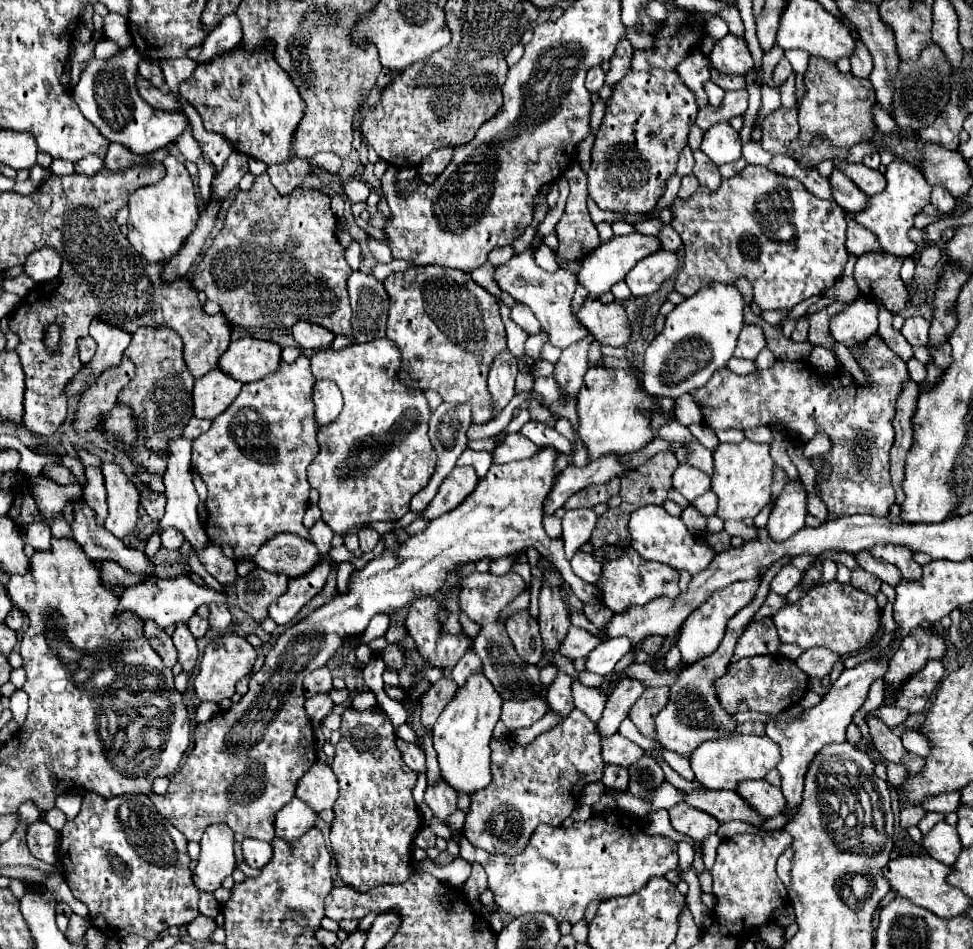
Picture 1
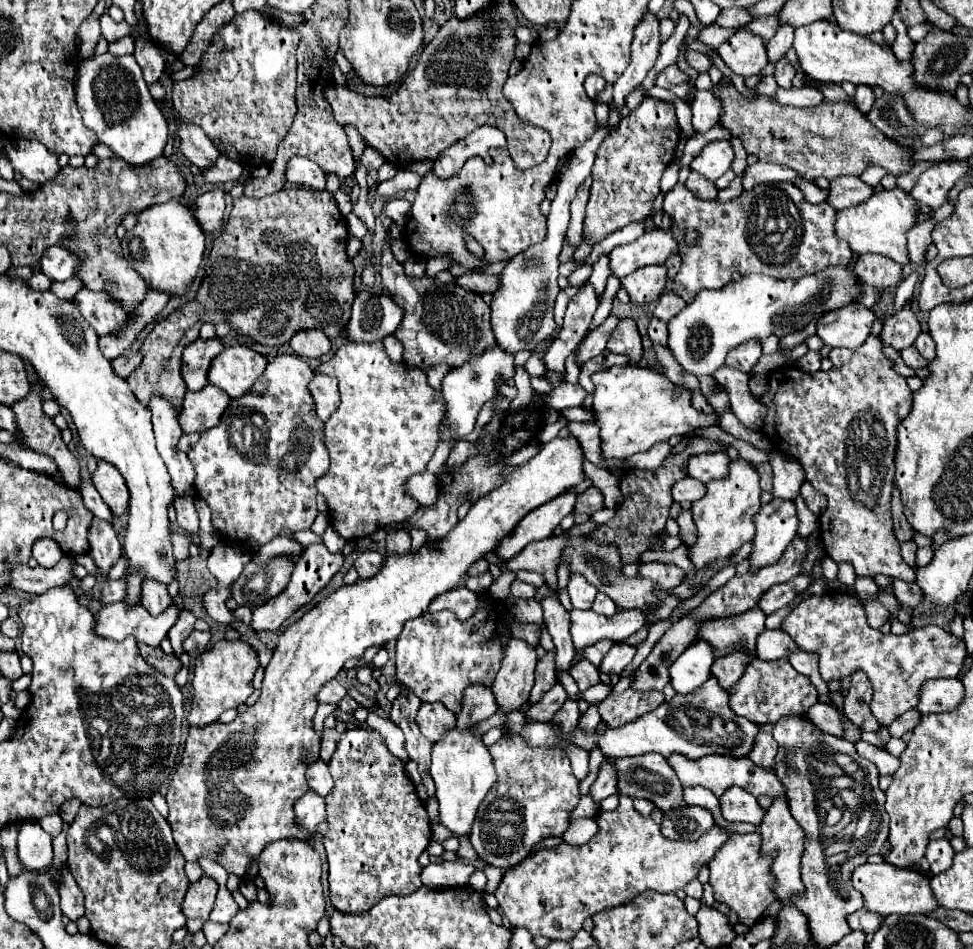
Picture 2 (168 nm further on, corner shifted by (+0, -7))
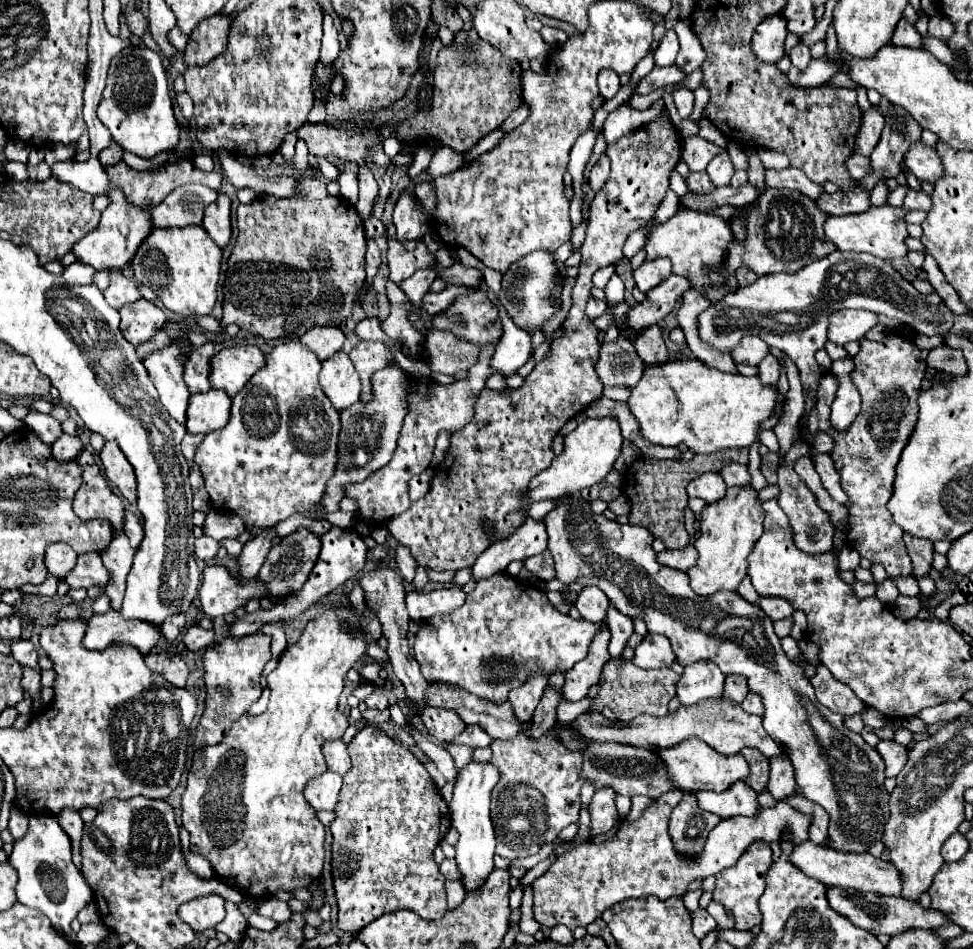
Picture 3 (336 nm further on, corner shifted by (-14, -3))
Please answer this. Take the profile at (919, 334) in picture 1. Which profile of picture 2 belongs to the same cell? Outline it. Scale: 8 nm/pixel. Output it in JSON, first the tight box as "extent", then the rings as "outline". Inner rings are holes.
{"extent":[900,347,928,371],"outline":[[[906,347],[906,349],[902,349],[900,355],[902,355],[904,363],[906,363],[910,369],[914,369],[914,371],[916,371],[916,369],[922,369],[922,367],[928,365],[928,361],[924,361],[924,357],[922,357],[914,347]]]}

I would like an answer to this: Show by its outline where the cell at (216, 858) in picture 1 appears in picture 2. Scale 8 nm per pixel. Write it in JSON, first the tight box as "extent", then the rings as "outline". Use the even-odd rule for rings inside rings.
{"extent":[182,877,218,919],"outline":[[[202,877],[202,881],[192,883],[184,905],[182,905],[182,913],[186,919],[208,919],[212,907],[214,907],[214,899],[216,899],[216,891],[218,891],[218,883],[210,877]]]}

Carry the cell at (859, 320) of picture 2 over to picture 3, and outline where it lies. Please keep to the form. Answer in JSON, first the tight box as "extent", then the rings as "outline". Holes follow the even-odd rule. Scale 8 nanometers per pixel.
{"extent":[828,309,878,345],"outline":[[[840,309],[830,315],[828,339],[844,345],[848,341],[860,341],[878,323],[878,315],[862,309]]]}

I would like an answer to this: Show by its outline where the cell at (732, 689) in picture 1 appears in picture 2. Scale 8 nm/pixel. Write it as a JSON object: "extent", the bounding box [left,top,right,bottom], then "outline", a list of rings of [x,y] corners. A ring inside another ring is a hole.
{"extent":[728,659,818,725],"outline":[[[754,659],[752,665],[746,667],[740,681],[728,691],[730,693],[730,709],[736,715],[742,715],[756,725],[764,723],[776,723],[784,713],[806,713],[816,701],[818,691],[810,683],[810,679],[802,673],[798,673],[788,659],[776,659],[776,661],[762,661]]]}

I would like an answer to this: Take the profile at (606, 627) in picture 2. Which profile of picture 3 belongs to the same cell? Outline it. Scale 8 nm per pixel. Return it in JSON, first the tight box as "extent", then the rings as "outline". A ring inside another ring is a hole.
{"extent":[414,573,606,703],"outline":[[[496,573],[488,579],[480,579],[476,589],[468,593],[466,603],[456,613],[434,615],[420,623],[420,629],[414,637],[414,657],[420,663],[422,675],[426,679],[444,681],[476,697],[488,699],[492,703],[502,703],[508,697],[508,691],[514,689],[514,685],[522,685],[522,681],[536,671],[552,675],[554,669],[560,669],[562,673],[566,673],[576,661],[586,657],[590,643],[604,627],[606,621],[576,621],[570,615],[562,615],[548,601],[546,593],[538,591],[536,587],[524,585],[506,573]]]}

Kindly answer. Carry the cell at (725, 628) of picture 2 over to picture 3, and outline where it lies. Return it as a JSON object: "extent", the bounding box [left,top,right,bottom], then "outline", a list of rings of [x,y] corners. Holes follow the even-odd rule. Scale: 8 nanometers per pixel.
{"extent":[544,495,890,853],"outline":[[[572,495],[568,505],[560,505],[554,511],[550,511],[544,517],[546,531],[548,531],[548,551],[554,557],[554,569],[556,579],[570,585],[572,581],[612,581],[612,597],[618,597],[618,611],[628,617],[646,617],[648,615],[648,631],[660,633],[670,639],[672,649],[678,657],[680,665],[690,665],[700,659],[714,661],[724,675],[744,675],[748,677],[750,691],[758,693],[762,697],[762,703],[766,707],[764,713],[764,729],[766,733],[782,745],[784,755],[790,759],[794,767],[794,779],[798,785],[798,791],[808,799],[818,803],[826,809],[830,815],[830,827],[828,827],[828,849],[838,849],[842,853],[868,853],[870,845],[882,839],[884,825],[890,819],[890,793],[884,787],[884,761],[880,753],[866,745],[864,739],[850,731],[844,725],[844,717],[840,713],[830,711],[824,707],[816,695],[814,687],[808,679],[804,679],[802,669],[794,667],[792,661],[786,657],[786,653],[780,647],[780,639],[772,629],[772,619],[766,617],[762,607],[758,603],[750,603],[742,599],[736,591],[718,591],[710,597],[696,595],[690,585],[688,577],[682,571],[666,569],[658,565],[656,553],[652,551],[654,537],[634,525],[618,525],[616,521],[606,519],[604,515],[594,515],[590,511],[588,501],[584,501],[580,495]],[[812,715],[820,715],[826,723],[834,727],[832,745],[824,747],[818,741],[818,735],[810,723]]]}

